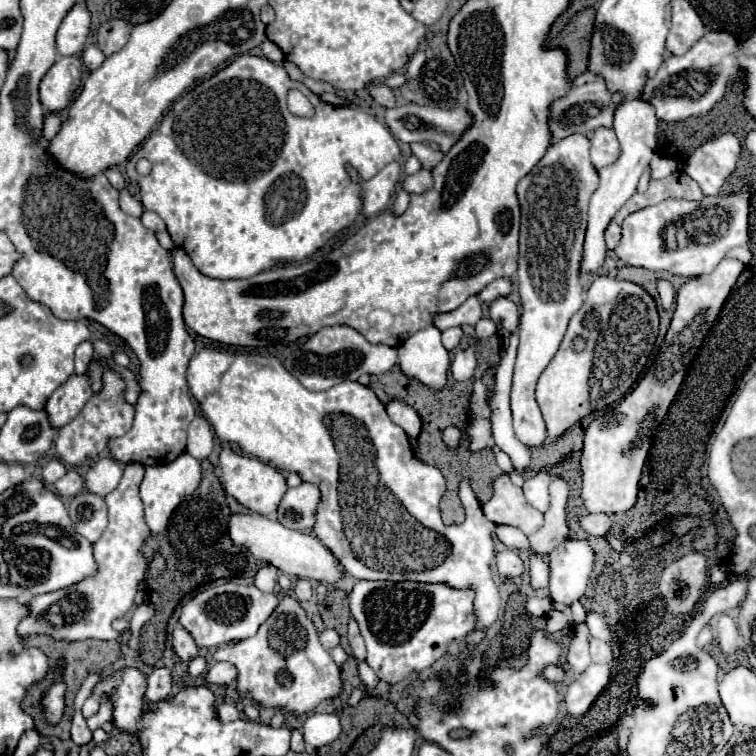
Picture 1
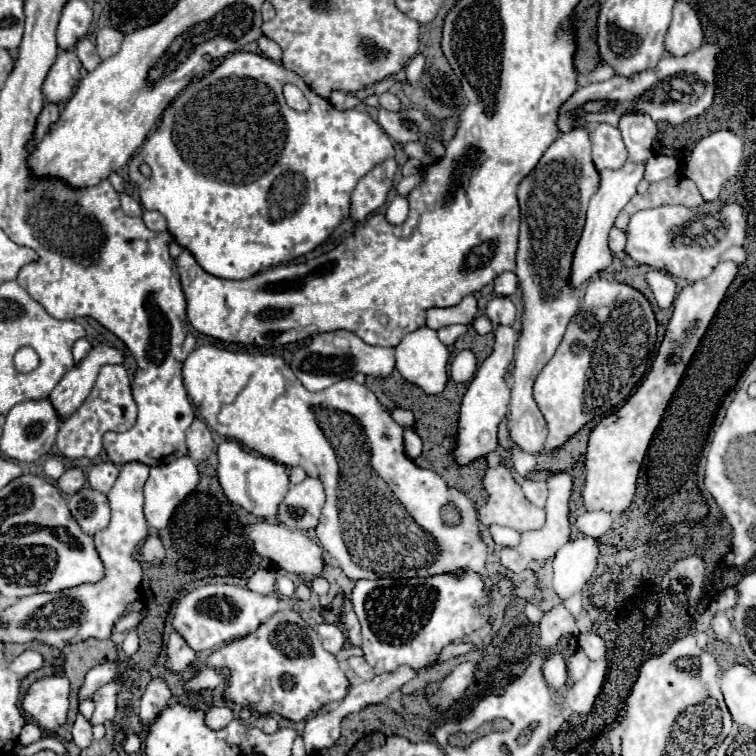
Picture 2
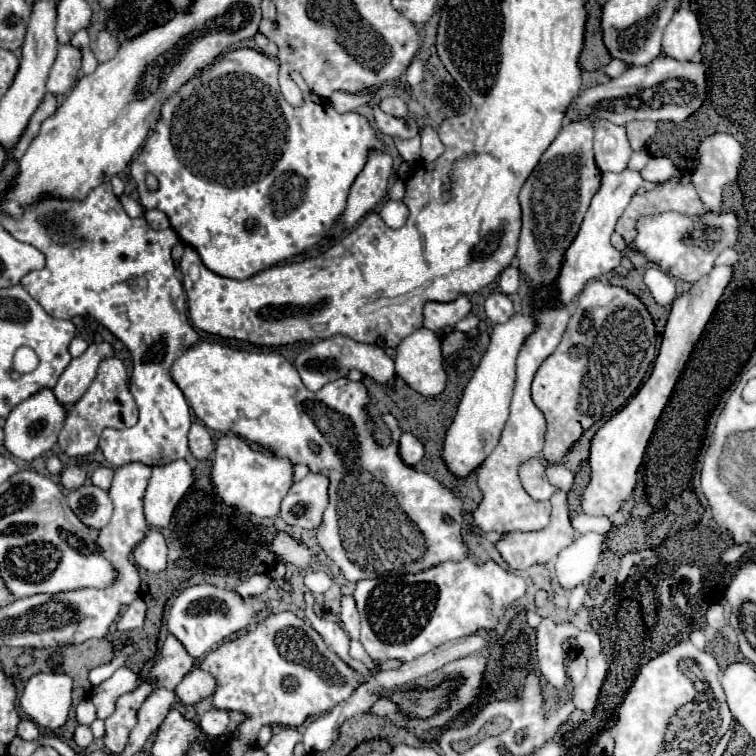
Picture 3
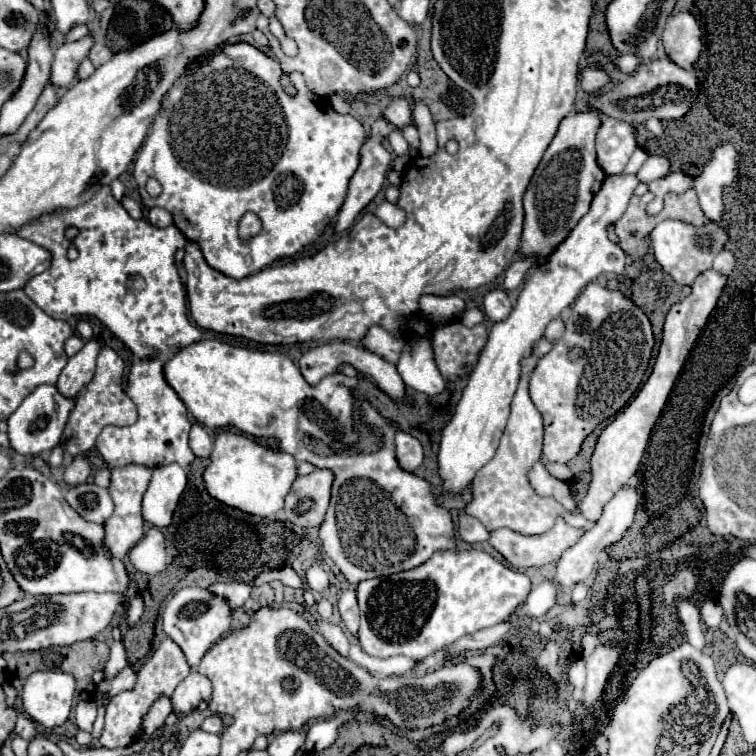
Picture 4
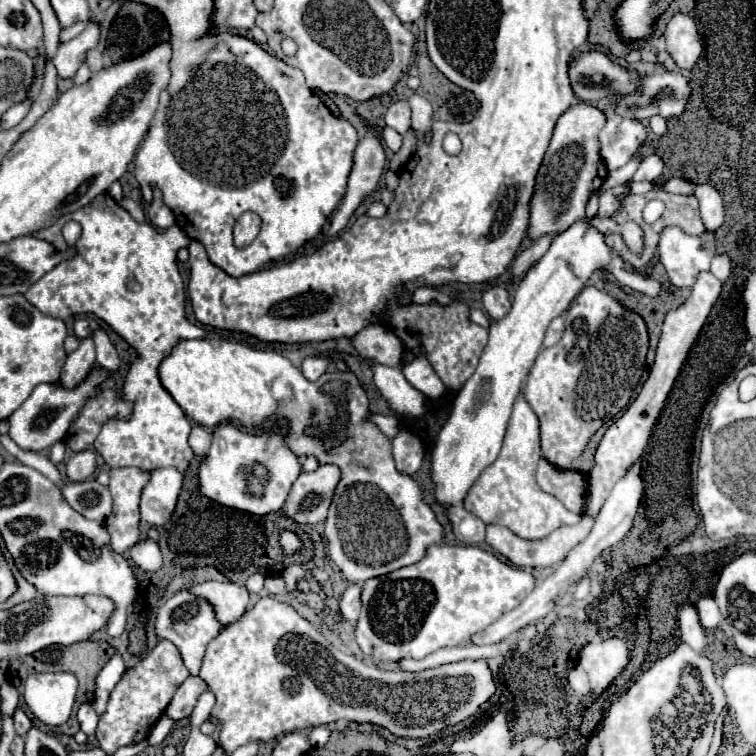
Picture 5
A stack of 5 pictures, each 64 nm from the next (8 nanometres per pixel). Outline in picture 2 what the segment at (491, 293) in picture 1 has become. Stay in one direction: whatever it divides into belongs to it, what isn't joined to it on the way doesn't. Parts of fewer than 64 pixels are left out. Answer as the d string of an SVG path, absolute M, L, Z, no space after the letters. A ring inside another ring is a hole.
M504 272L494 280L494 288L492 288L494 296L510 296L516 290L518 290L518 280L512 272Z

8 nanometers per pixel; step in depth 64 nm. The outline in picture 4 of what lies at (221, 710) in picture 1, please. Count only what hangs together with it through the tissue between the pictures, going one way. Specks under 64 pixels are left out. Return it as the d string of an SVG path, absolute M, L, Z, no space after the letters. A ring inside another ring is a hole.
M218 714L206 716L200 728L202 728L204 732L210 732L210 734L220 734L222 728L224 728L224 724L222 724L222 716L218 716Z

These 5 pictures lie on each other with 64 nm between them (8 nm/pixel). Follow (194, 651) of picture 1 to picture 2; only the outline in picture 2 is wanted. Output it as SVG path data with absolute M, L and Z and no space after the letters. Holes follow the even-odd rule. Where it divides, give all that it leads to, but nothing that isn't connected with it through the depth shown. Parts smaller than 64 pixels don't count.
M172 632L170 640L166 644L166 656L168 656L166 666L172 672L182 672L182 670L186 670L194 662L196 652L186 644L186 640L178 632Z

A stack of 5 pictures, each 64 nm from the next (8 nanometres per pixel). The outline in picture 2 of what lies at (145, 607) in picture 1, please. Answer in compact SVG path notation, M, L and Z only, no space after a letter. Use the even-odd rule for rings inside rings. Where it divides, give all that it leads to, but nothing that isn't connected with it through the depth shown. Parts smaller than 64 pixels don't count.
M132 628L132 630L126 634L124 644L122 644L122 650L124 650L126 656L132 656L132 654L138 650L138 632L136 632L136 628Z

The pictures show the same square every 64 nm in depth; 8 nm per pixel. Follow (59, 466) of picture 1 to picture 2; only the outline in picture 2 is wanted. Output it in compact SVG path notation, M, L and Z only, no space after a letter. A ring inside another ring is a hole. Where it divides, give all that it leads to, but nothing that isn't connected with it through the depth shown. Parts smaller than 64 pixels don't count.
M48 458L46 464L44 464L44 474L50 478L50 480L58 480L62 474L64 474L64 464L60 458Z

